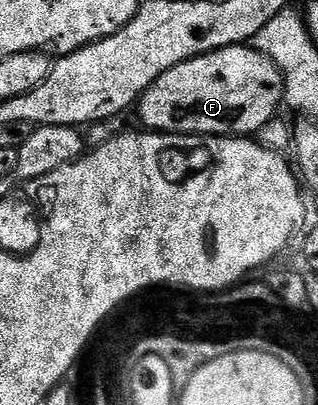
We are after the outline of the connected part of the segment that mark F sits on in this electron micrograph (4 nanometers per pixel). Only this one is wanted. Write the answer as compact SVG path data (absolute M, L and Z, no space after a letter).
M225 46L199 58L187 58L164 72L140 99L147 127L163 134L257 135L257 130L273 120L282 98L284 102L284 79L269 53L261 54L250 46Z

